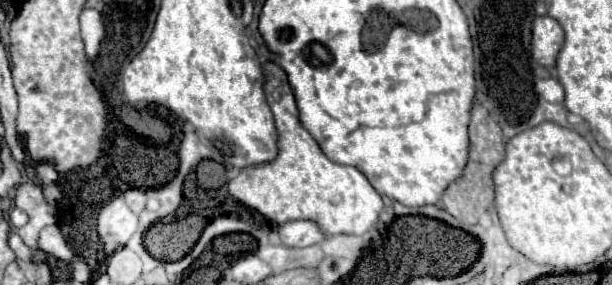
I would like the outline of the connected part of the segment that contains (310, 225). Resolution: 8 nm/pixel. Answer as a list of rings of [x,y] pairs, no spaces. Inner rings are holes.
[[[308,220],[286,222],[278,228],[278,232],[280,232],[282,244],[288,248],[304,248],[324,240],[324,232],[318,228],[318,224]]]

